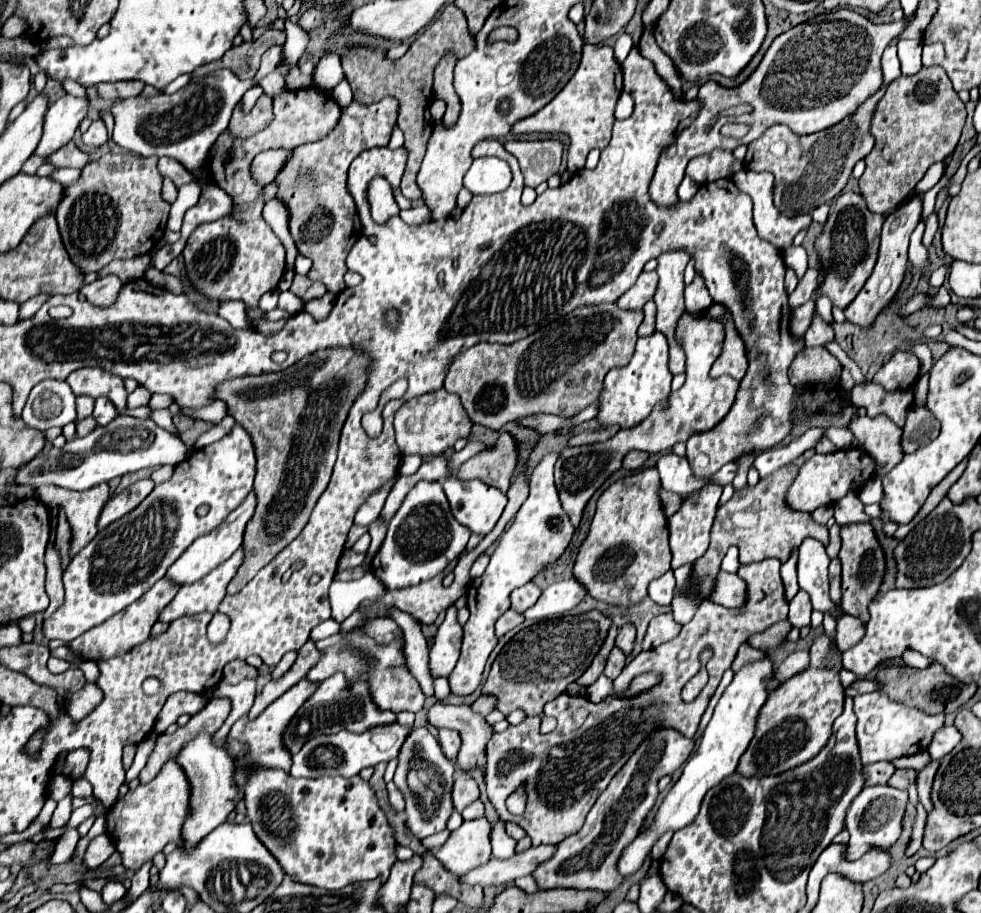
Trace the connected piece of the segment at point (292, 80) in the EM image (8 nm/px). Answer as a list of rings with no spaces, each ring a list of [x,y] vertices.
[[[292,66],[292,68],[288,70],[286,80],[288,80],[288,88],[290,88],[290,90],[300,90],[300,88],[306,88],[306,86],[310,84],[310,78],[304,76],[304,74],[300,74],[298,66]]]

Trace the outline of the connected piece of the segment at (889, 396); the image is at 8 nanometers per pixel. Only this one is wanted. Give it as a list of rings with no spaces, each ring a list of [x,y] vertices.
[[[874,382],[856,384],[852,388],[852,404],[856,408],[866,408],[868,416],[886,414],[898,426],[904,426],[906,412],[912,406],[912,400],[914,400],[912,390],[888,392],[882,386],[876,386]]]

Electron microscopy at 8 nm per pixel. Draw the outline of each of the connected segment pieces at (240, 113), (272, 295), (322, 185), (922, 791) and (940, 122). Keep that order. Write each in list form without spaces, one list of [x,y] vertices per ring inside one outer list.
[[[264,94],[258,98],[256,106],[250,112],[244,112],[242,104],[238,104],[228,128],[234,138],[248,138],[250,134],[264,130],[270,122],[272,122],[272,98]]]
[[[272,290],[272,292],[268,292],[268,294],[264,294],[264,298],[260,298],[260,310],[264,310],[264,312],[270,312],[270,310],[274,310],[276,308],[276,304],[278,304],[278,290]]]
[[[392,96],[374,104],[352,100],[342,108],[340,122],[334,126],[334,130],[322,140],[298,146],[294,156],[276,178],[280,186],[278,198],[284,200],[290,210],[290,234],[296,248],[314,264],[308,278],[320,280],[332,294],[340,294],[346,288],[346,256],[354,242],[362,236],[358,210],[352,194],[346,188],[348,168],[364,150],[388,145],[397,118],[398,100]]]
[[[932,760],[928,766],[924,766],[918,776],[916,776],[916,786],[918,786],[918,798],[922,802],[922,806],[926,810],[932,810],[932,802],[930,802],[930,788],[932,788],[932,780],[934,780],[934,774],[938,770],[938,762]]]
[[[940,66],[922,68],[914,76],[896,78],[876,108],[872,120],[872,136],[876,138],[876,144],[866,156],[866,170],[858,180],[868,210],[884,214],[898,206],[924,178],[926,170],[934,162],[942,162],[956,148],[964,120],[964,102],[958,98],[950,78]]]

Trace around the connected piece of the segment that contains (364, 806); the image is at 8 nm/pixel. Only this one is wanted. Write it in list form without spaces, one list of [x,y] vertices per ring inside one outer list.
[[[252,766],[248,772],[248,782],[244,784],[244,804],[248,822],[254,834],[268,846],[268,852],[280,862],[280,868],[294,882],[310,884],[324,890],[342,890],[348,884],[368,882],[380,878],[382,884],[388,880],[390,868],[396,858],[396,838],[394,828],[386,814],[378,806],[376,792],[360,776],[340,778],[292,778],[284,770],[264,770]]]

